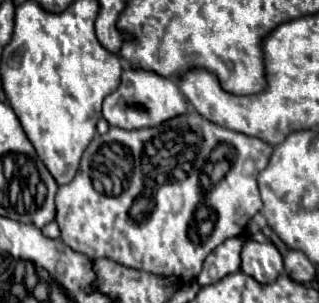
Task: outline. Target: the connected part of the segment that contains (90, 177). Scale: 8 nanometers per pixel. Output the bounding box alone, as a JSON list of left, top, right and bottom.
[55,112,271,282]

